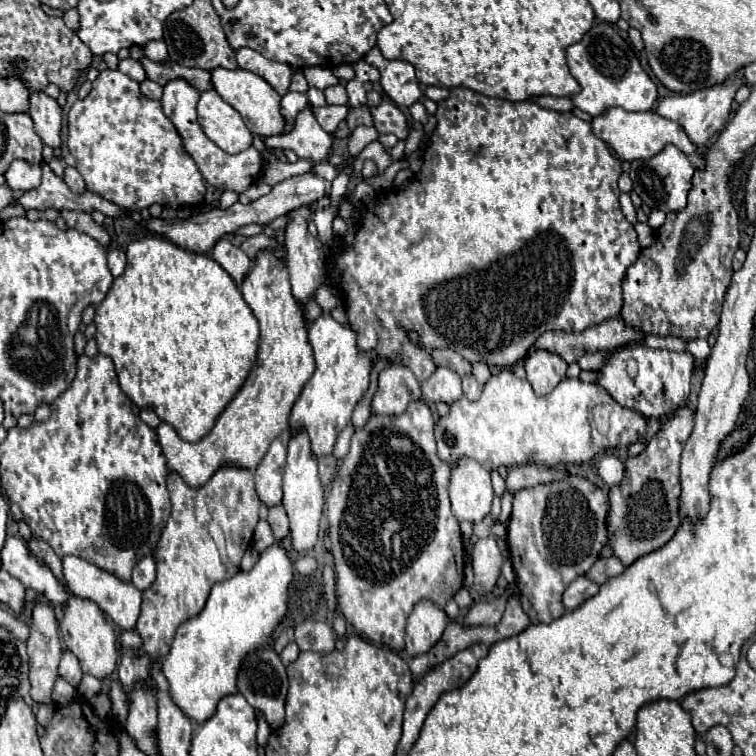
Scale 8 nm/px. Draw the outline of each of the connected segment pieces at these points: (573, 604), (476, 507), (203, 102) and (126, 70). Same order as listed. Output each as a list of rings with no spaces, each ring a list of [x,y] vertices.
[[[579,576],[567,586],[563,594],[563,606],[565,610],[575,610],[577,606],[581,606],[585,600],[595,596],[597,592],[599,592],[599,584],[595,584],[587,576]]]
[[[463,458],[451,472],[451,508],[459,520],[481,522],[491,512],[491,474],[473,458]]]
[[[215,90],[201,94],[197,104],[197,120],[205,136],[227,154],[239,154],[253,142],[253,136],[241,120],[241,114]]]
[[[133,58],[121,60],[121,62],[119,62],[119,72],[123,72],[125,76],[133,78],[133,80],[135,80],[135,82],[139,82],[139,84],[147,80],[145,70],[143,70],[143,66],[141,66],[141,62],[137,62],[137,60],[133,60]]]

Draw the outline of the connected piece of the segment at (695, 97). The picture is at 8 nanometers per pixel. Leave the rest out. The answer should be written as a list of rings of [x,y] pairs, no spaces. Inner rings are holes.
[[[735,74],[735,76],[727,78],[725,82],[721,82],[717,86],[711,86],[711,88],[703,88],[703,90],[697,90],[697,92],[691,92],[691,94],[685,94],[685,96],[663,98],[663,100],[659,100],[657,114],[679,122],[683,126],[683,130],[687,132],[687,136],[691,138],[691,142],[701,148],[715,132],[721,132],[725,128],[725,124],[729,122],[735,92],[745,84],[747,84],[745,78]]]

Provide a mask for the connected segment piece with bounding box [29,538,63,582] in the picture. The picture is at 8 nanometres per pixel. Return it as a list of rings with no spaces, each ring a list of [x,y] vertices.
[[[31,538],[29,540],[29,550],[51,568],[51,572],[63,582],[63,570],[61,570],[61,558],[51,550],[51,546],[47,546],[47,542],[43,542],[41,538]]]

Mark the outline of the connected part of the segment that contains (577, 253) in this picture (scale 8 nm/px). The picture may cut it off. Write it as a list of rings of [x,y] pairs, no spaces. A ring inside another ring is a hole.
[[[453,88],[449,98],[437,104],[437,128],[431,134],[431,144],[425,150],[423,164],[415,180],[405,190],[389,190],[373,196],[367,206],[361,210],[355,242],[349,246],[341,242],[341,250],[331,254],[333,272],[337,274],[335,290],[341,294],[347,318],[351,328],[357,334],[357,348],[363,352],[375,352],[377,360],[387,360],[391,364],[407,366],[417,380],[427,380],[435,372],[433,350],[449,348],[459,352],[471,364],[485,362],[489,366],[513,366],[525,358],[535,340],[547,330],[561,332],[583,332],[589,326],[595,326],[607,318],[613,318],[621,312],[623,296],[621,286],[627,276],[627,268],[637,262],[641,246],[637,242],[635,228],[625,220],[619,206],[619,188],[617,178],[621,170],[619,158],[613,150],[599,140],[589,122],[579,120],[571,112],[555,112],[541,108],[535,102],[507,102],[501,98],[489,98],[467,88]],[[535,240],[537,240],[537,282],[535,282]],[[409,332],[419,334],[419,342],[411,342]]]

